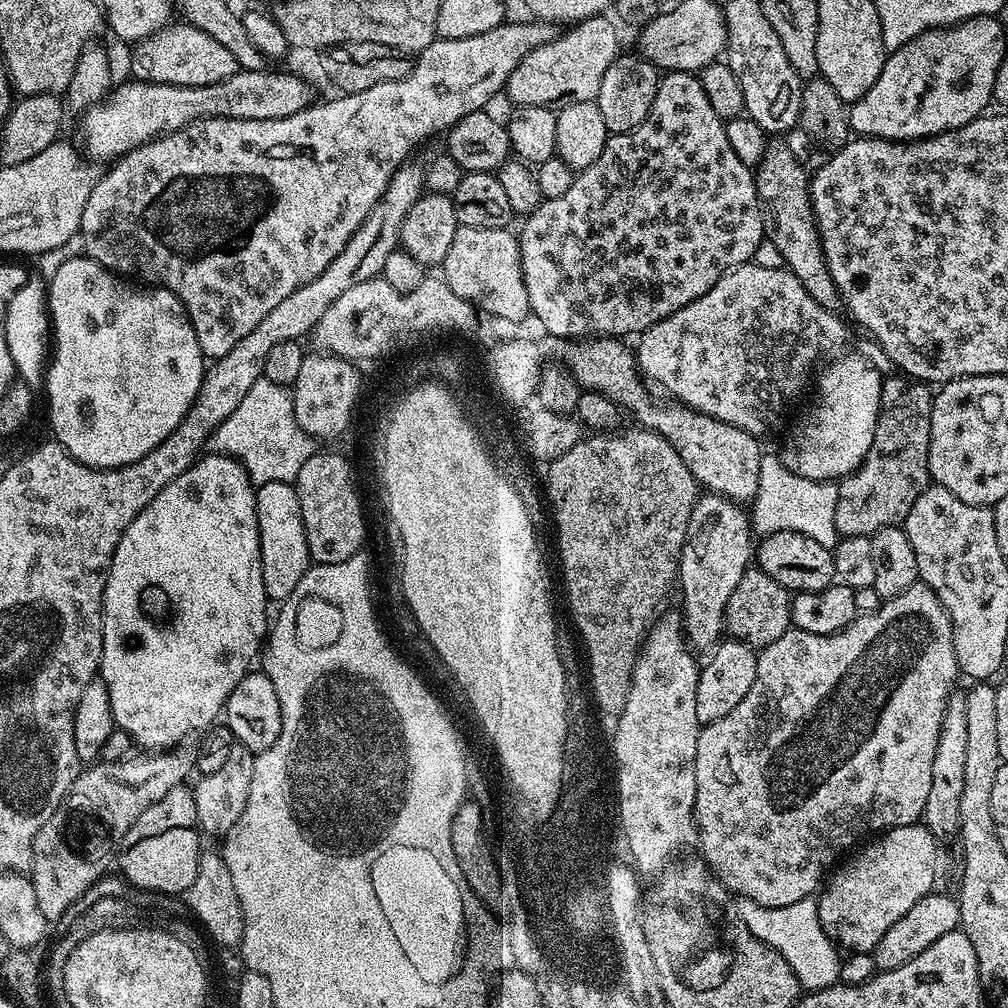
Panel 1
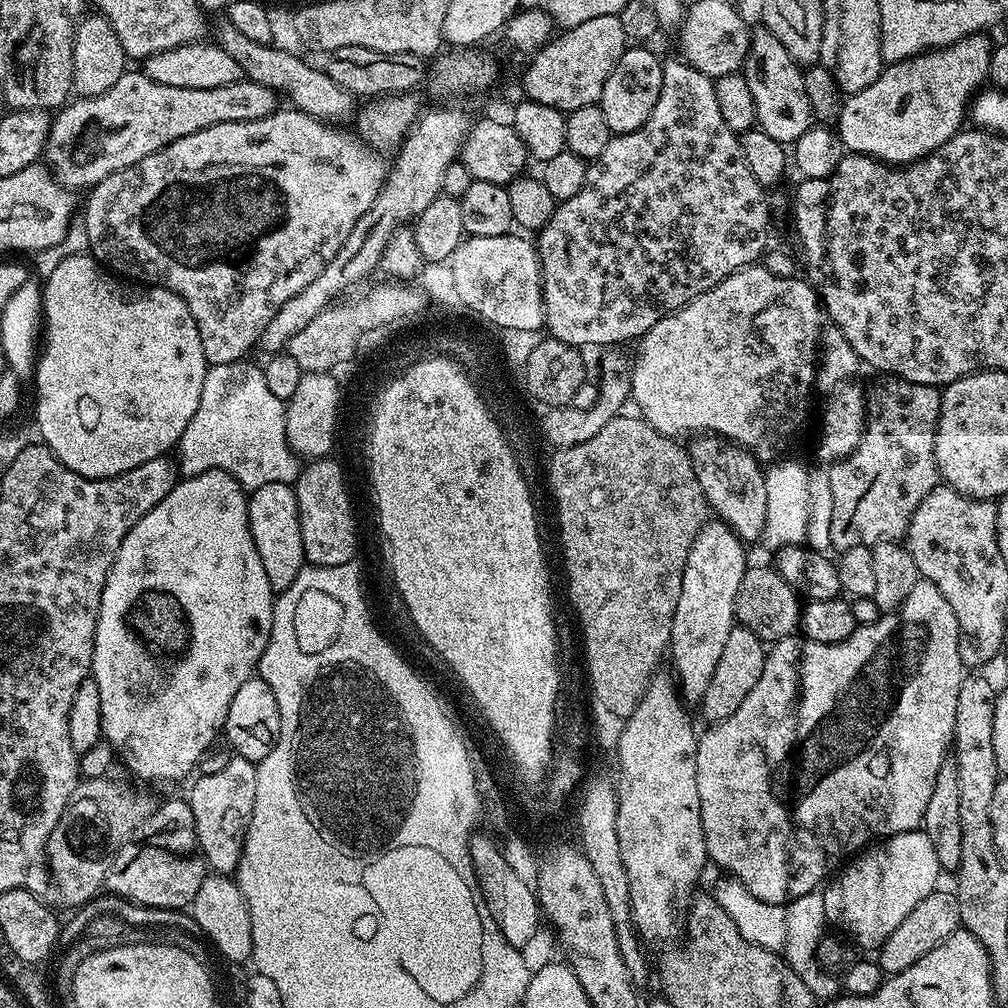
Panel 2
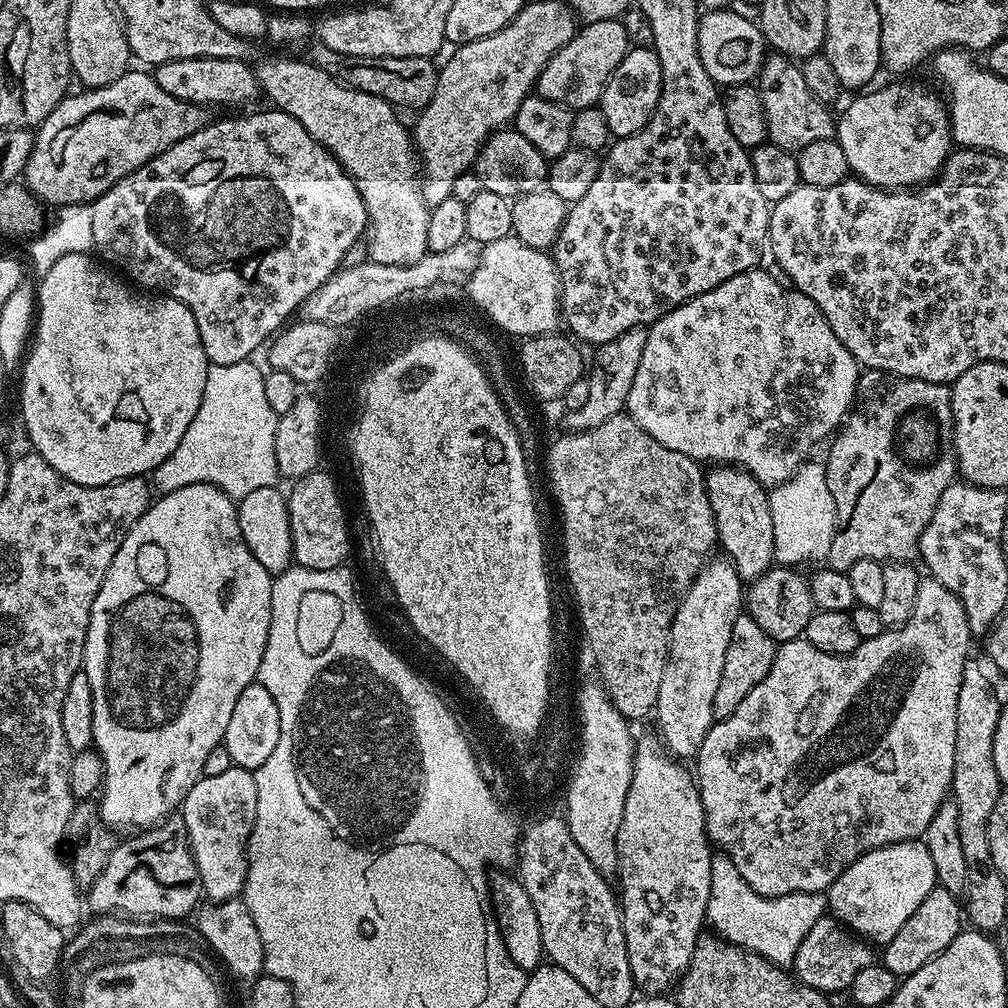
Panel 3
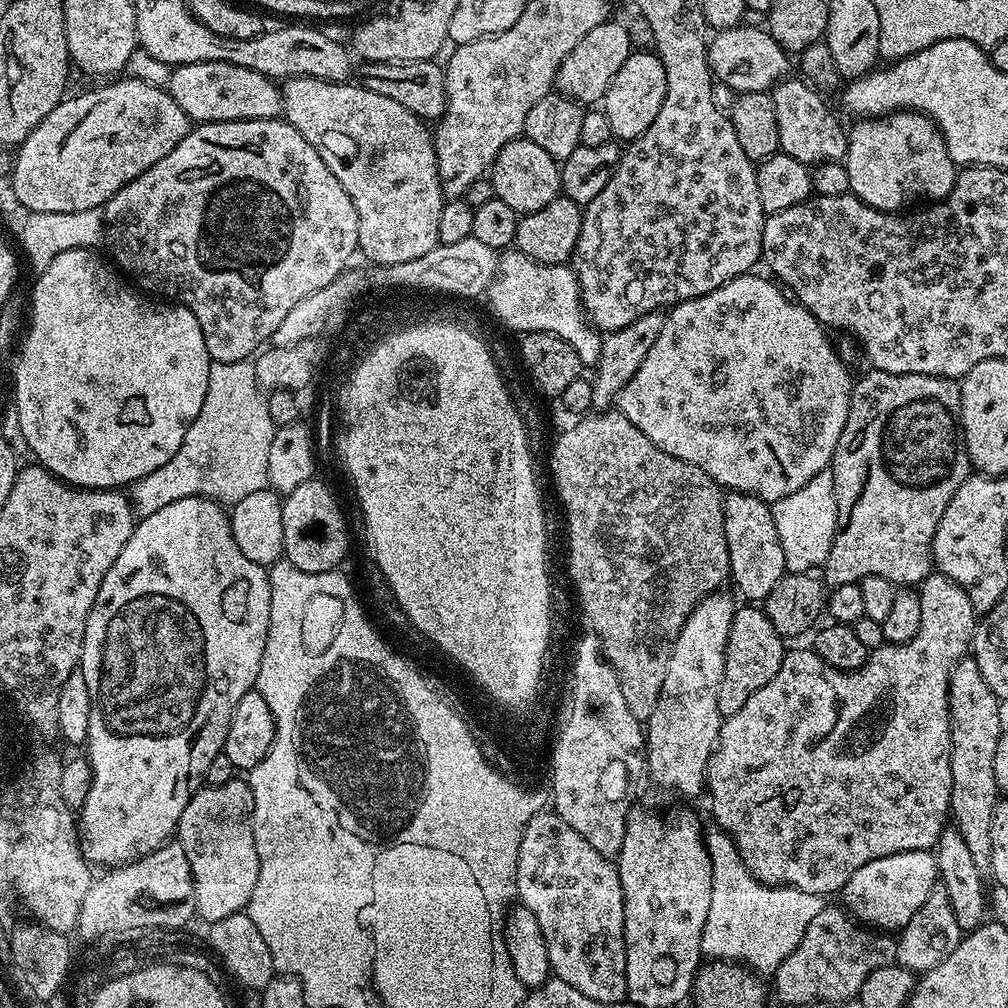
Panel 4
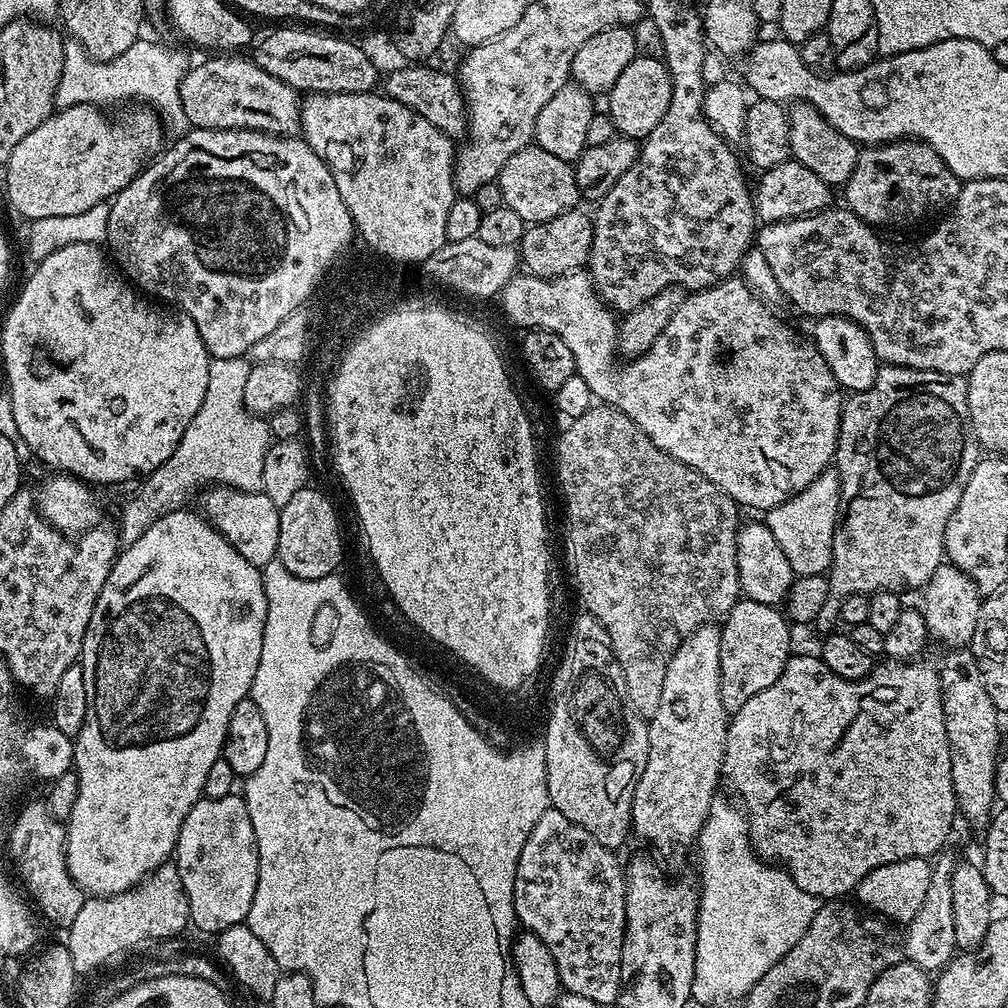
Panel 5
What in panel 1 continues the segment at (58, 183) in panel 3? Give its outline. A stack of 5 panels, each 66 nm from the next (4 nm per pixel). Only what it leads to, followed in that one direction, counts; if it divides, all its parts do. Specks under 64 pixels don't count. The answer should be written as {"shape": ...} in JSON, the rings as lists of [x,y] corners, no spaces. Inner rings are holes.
{"shape":[[[237,70],[222,82],[189,88],[177,84],[150,84],[138,79],[133,79],[131,83],[124,84],[121,88],[120,85],[113,87],[101,104],[96,104],[83,113],[82,148],[93,161],[115,161],[157,136],[176,132],[179,128],[193,124],[195,120],[205,120],[211,116],[243,120],[290,118],[290,114],[298,114],[311,108],[314,103],[311,86],[302,77],[290,72]]]}

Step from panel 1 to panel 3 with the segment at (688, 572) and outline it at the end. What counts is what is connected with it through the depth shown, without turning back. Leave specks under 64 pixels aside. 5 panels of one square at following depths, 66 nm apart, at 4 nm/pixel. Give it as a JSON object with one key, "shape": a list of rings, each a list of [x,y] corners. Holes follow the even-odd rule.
{"shape":[[[709,559],[694,578],[674,614],[666,670],[654,709],[658,735],[677,758],[695,757],[714,723],[714,693],[722,678],[722,665],[730,646],[734,622],[742,614],[742,581],[732,561]],[[741,587],[741,588],[740,588]]]}

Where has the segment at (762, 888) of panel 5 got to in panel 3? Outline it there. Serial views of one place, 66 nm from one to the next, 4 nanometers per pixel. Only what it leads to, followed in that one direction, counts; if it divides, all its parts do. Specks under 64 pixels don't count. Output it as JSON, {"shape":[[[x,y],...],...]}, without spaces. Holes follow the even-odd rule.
{"shape":[[[716,854],[712,857],[706,920],[711,931],[729,944],[765,956],[771,964],[788,966],[796,957],[798,946],[802,946],[802,938],[810,934],[810,926],[814,926],[814,922],[818,922],[825,912],[826,896],[823,892],[795,892],[778,898],[766,898],[762,894],[754,894],[754,890],[746,886],[746,878],[738,874],[728,856]]]}

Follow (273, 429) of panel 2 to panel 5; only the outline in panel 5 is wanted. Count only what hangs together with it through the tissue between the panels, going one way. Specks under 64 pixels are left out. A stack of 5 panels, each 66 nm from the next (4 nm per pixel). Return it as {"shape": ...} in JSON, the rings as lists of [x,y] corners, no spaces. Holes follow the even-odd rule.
{"shape":[[[244,356],[212,360],[206,398],[202,398],[202,406],[198,406],[198,414],[194,414],[190,426],[186,426],[186,434],[182,434],[174,454],[135,485],[137,488],[120,512],[118,535],[121,545],[138,542],[157,516],[177,511],[191,492],[199,493],[209,486],[237,488],[243,492],[261,491],[262,466],[264,455],[268,453],[270,433],[267,423],[244,405],[249,367]]]}

